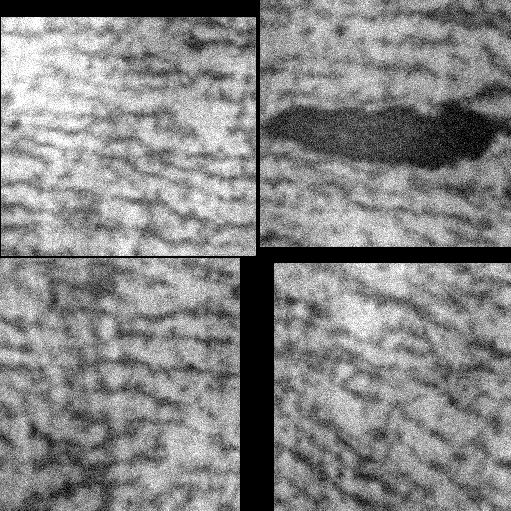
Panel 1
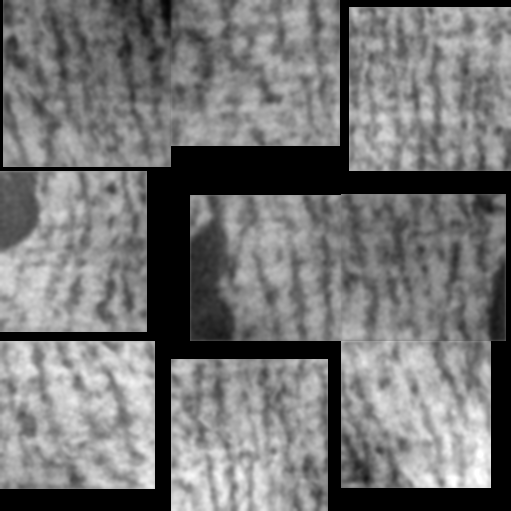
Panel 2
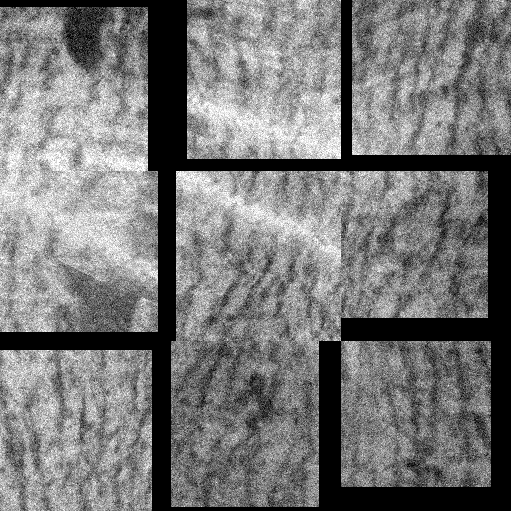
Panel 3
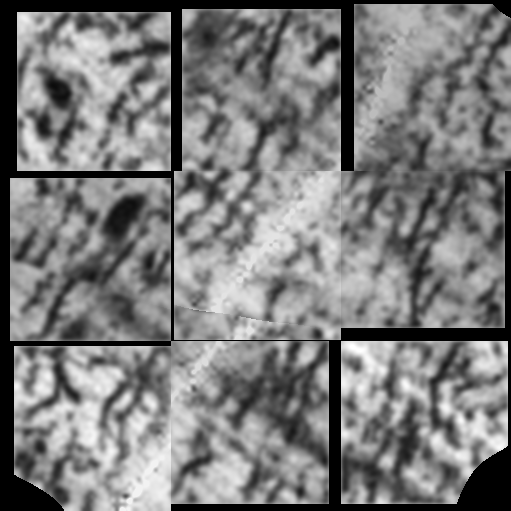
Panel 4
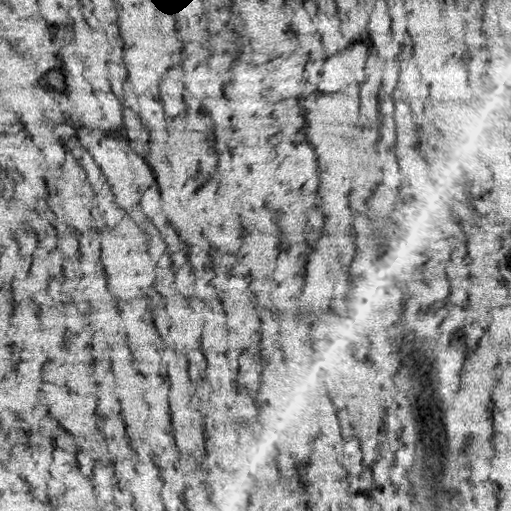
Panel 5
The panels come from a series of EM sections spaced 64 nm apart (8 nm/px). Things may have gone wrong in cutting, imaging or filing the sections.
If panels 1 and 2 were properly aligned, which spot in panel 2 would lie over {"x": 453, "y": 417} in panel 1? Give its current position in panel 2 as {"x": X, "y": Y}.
{"x": 431, "y": 370}

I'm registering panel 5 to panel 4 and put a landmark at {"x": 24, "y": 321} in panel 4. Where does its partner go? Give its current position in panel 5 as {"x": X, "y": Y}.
{"x": 421, "y": 75}

